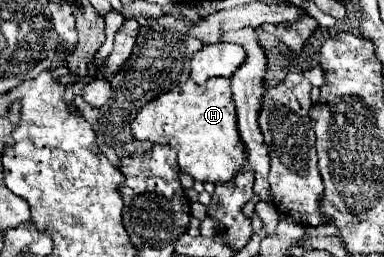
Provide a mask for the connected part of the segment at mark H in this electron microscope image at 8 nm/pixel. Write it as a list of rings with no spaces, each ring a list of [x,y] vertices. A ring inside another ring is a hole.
[[[212,78],[202,86],[188,80],[168,94],[154,98],[136,114],[132,136],[136,140],[150,140],[174,148],[178,154],[178,168],[200,182],[228,182],[244,164],[244,146],[236,128],[230,78]]]

